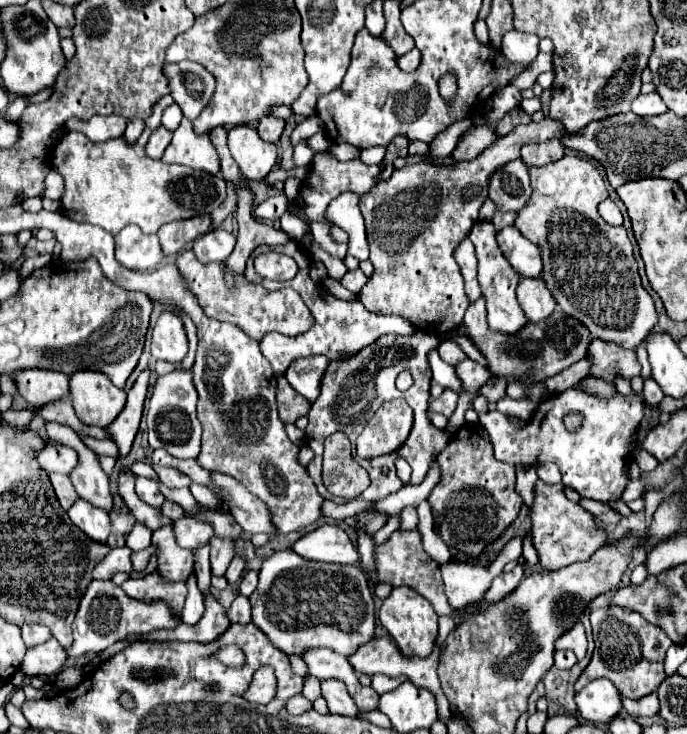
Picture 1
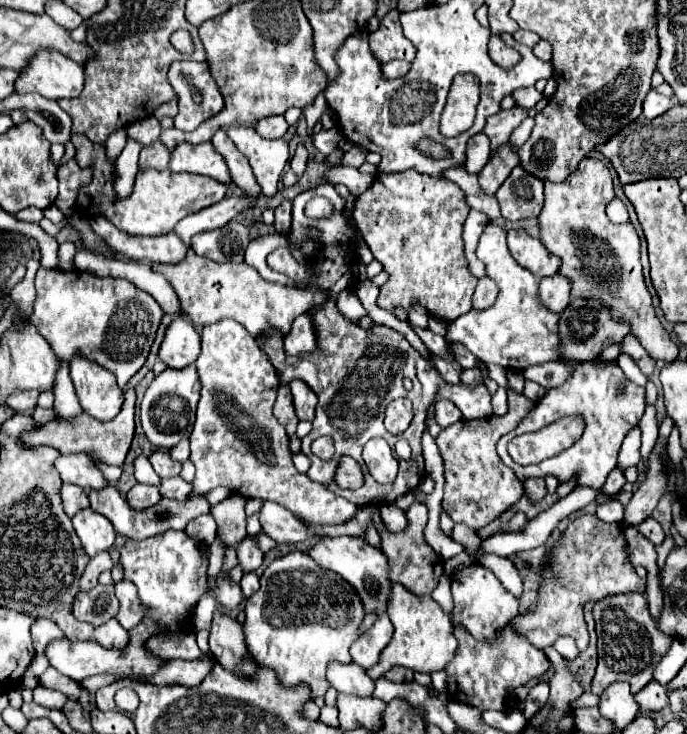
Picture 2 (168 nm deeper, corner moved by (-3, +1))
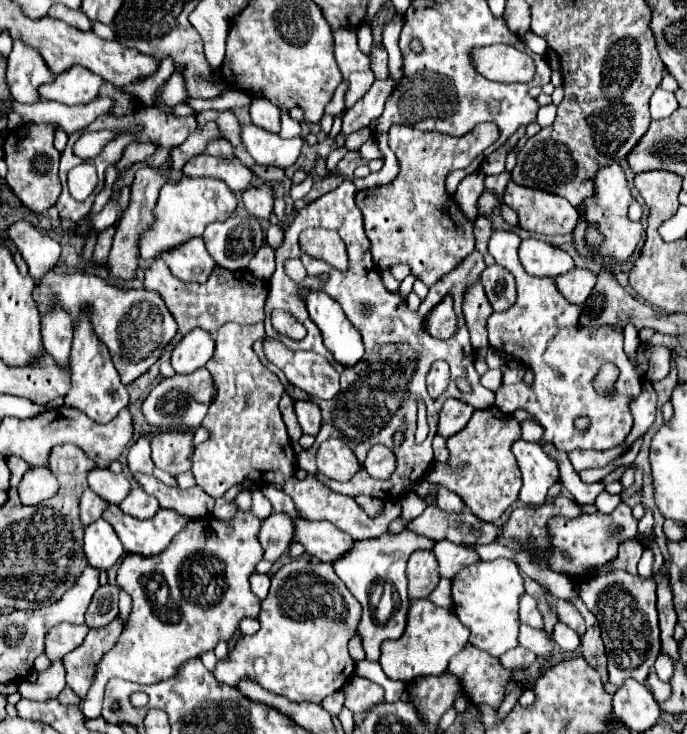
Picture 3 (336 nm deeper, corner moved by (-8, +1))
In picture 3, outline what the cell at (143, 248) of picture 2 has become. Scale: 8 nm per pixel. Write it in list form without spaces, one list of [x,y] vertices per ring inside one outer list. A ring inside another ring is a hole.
[[[200,237],[188,239],[186,243],[162,251],[160,259],[170,267],[170,271],[184,281],[206,281],[208,273],[216,267]]]

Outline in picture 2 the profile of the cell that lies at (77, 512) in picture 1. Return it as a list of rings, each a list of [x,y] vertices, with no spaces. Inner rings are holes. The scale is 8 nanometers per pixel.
[[[93,509],[79,511],[73,517],[73,527],[89,557],[95,557],[101,551],[109,551],[115,541],[115,529],[111,529],[107,517],[95,513]]]

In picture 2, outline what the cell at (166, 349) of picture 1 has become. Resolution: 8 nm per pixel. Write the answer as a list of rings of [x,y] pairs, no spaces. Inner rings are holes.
[[[177,317],[167,329],[159,349],[159,359],[171,369],[183,369],[197,361],[201,353],[201,335],[187,317]]]

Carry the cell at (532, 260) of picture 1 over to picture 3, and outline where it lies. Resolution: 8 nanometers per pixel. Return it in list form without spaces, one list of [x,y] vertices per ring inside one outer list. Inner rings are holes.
[[[522,239],[518,251],[520,261],[530,275],[558,277],[574,267],[574,261],[566,251],[538,239]]]

